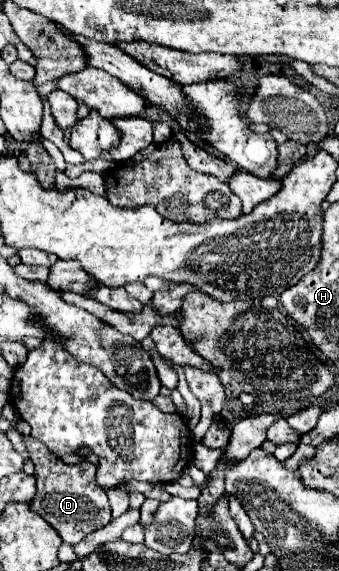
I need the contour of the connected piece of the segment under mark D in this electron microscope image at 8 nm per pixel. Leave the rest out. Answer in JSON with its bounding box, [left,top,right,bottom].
[26,436,110,544]

